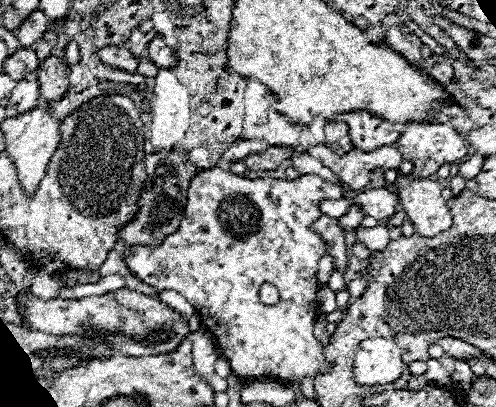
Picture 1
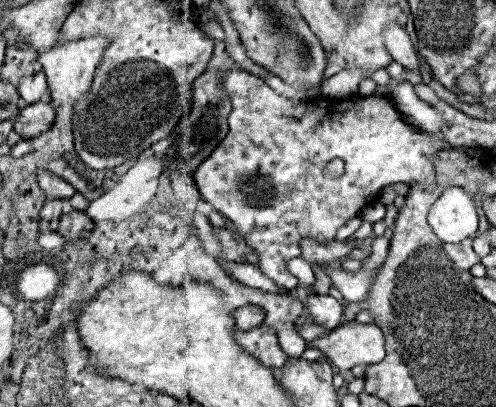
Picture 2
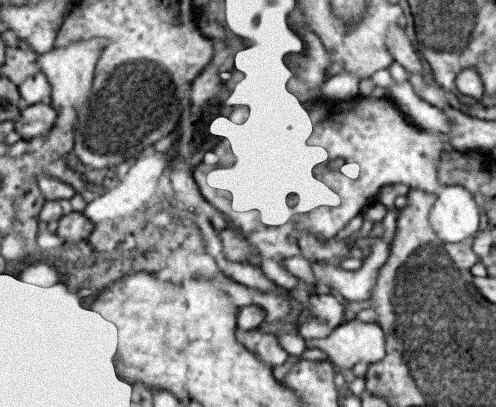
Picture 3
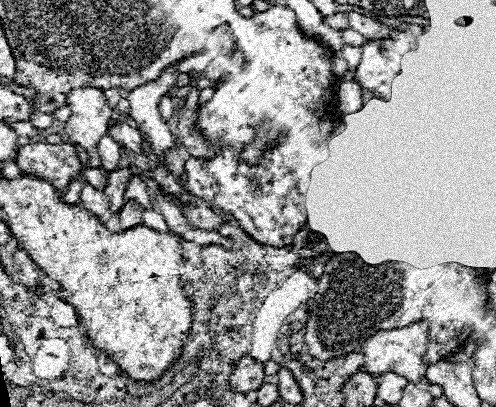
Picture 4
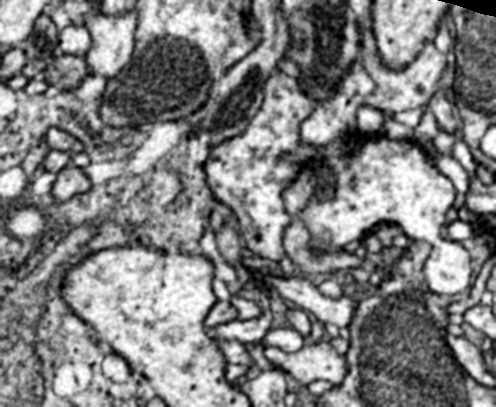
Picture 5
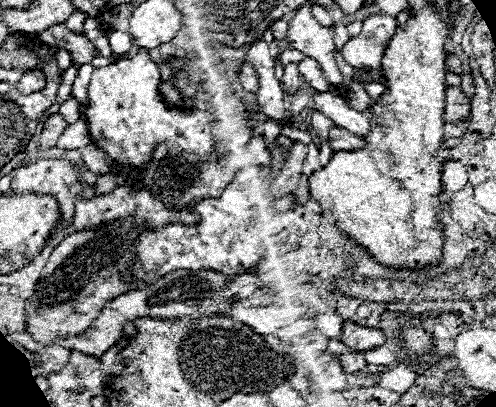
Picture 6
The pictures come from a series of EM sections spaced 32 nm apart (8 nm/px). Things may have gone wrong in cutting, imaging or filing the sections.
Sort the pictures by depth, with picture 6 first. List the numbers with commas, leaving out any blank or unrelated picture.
6, 5, 4, 3, 2, 1

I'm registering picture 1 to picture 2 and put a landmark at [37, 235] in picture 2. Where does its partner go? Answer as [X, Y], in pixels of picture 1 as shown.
[150, 14]

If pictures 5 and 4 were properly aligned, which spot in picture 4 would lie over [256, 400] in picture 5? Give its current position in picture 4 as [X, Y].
[47, 171]

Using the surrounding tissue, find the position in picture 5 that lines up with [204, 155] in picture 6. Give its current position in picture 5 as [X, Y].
[320, 210]

